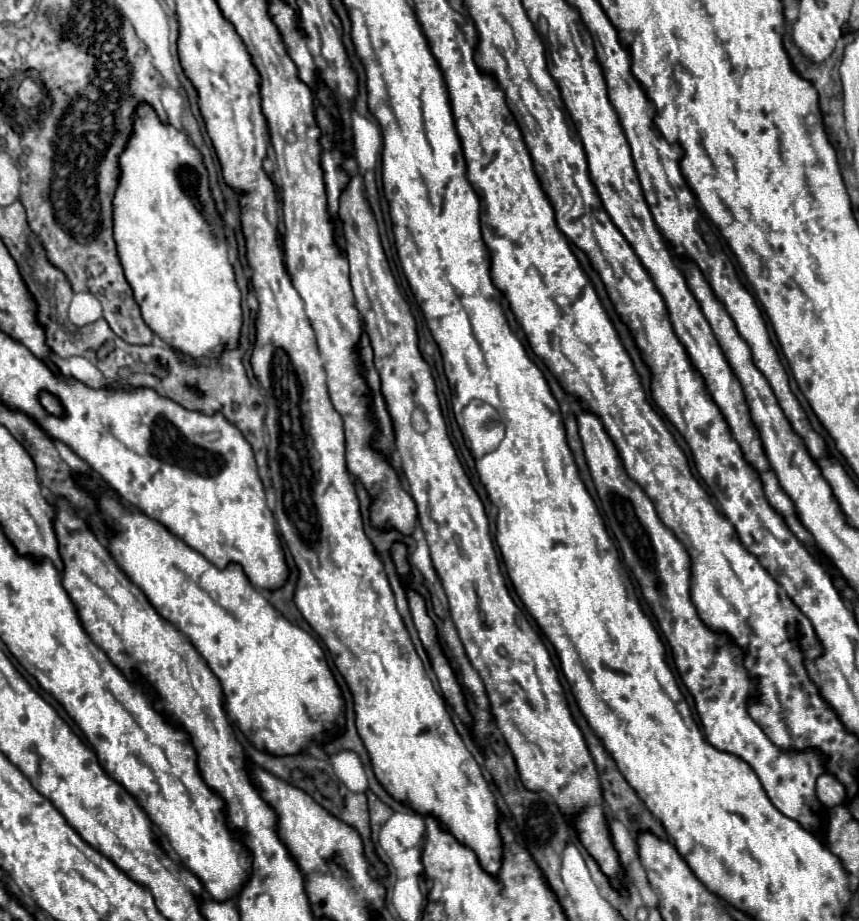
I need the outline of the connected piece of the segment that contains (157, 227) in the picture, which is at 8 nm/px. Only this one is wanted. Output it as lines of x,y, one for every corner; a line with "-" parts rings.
141,105
119,167
121,181
113,199
115,241
125,277
135,293
145,323
173,349
187,353
193,359
217,357
225,347
237,347
243,323
241,293
229,263
227,245
223,241
223,223
215,211
201,153
189,143
187,135
173,125
161,123
151,107

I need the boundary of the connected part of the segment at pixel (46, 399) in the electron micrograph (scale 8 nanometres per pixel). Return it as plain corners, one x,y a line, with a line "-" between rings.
41,393
41,405
43,405
49,413
53,413
53,415
63,415
63,409
61,409
59,401
57,401
53,395
49,395
49,393

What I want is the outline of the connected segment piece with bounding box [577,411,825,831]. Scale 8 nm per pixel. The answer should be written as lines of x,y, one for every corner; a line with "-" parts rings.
581,411
577,415
577,423
589,471
609,527
621,547
627,567
635,575
645,601
649,603
665,639
671,645
675,667
695,699
695,707
703,723
707,741
719,751
731,753
749,763
757,773
767,797
783,815
795,819
809,831
819,827
821,803
815,797
815,781
825,771
819,753
781,751
751,719
751,715
747,713
747,699
755,695
755,685
743,667
741,649
727,637
709,631
699,619
697,609
691,601
689,553
675,537
675,533
671,533
671,529
661,523
653,501
645,495
645,491
633,479
629,479
615,443
611,441
611,437
607,437
607,431
603,429
599,417
595,417
595,413

